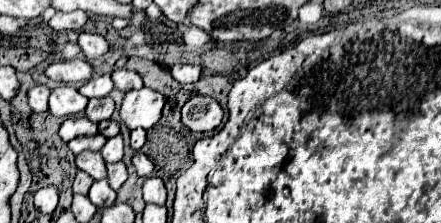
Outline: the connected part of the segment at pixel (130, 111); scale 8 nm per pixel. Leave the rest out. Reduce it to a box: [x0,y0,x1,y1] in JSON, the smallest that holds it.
[120,87,164,129]

